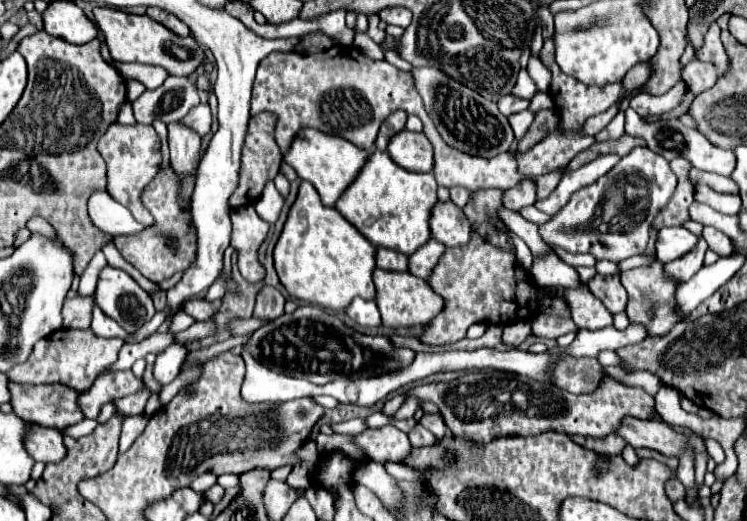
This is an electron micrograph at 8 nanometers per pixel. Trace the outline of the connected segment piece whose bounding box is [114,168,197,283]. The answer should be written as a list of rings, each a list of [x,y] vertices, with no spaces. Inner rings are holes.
[[[172,168],[166,172],[160,172],[154,182],[144,192],[144,204],[148,206],[154,224],[146,230],[134,234],[134,236],[114,236],[114,246],[120,250],[120,254],[138,268],[148,280],[160,283],[176,272],[183,272],[192,264],[197,250],[197,232],[189,212],[184,206],[178,206],[176,198],[176,178],[172,174]],[[166,236],[172,236],[172,244],[166,240]]]

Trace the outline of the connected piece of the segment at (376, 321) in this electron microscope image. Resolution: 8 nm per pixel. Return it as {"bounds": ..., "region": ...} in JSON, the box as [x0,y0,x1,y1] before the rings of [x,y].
{"bounds":[346,298,382,328],"region":[[[356,298],[354,302],[352,302],[352,306],[346,310],[346,314],[354,320],[354,322],[358,322],[360,326],[364,326],[364,328],[378,328],[382,322],[380,322],[380,312],[378,312],[378,306],[376,306],[376,302],[372,302],[372,300],[360,300],[360,298]]]}

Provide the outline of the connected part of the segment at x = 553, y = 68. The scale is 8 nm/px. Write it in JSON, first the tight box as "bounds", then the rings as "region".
{"bounds":[514,40,624,174],"region":[[[546,40],[542,50],[540,50],[540,60],[542,64],[552,72],[552,82],[550,82],[550,96],[554,98],[554,110],[558,114],[558,130],[546,134],[546,138],[542,138],[542,142],[538,142],[536,146],[532,146],[526,152],[518,152],[514,150],[514,158],[518,162],[518,172],[520,174],[550,174],[556,170],[562,170],[568,166],[568,162],[582,150],[590,148],[596,138],[594,136],[586,136],[582,132],[578,132],[584,122],[594,116],[600,114],[604,110],[608,110],[618,98],[624,98],[624,90],[622,84],[614,84],[614,86],[604,86],[604,88],[590,88],[580,84],[578,80],[566,76],[558,64],[554,62],[554,42]]]}

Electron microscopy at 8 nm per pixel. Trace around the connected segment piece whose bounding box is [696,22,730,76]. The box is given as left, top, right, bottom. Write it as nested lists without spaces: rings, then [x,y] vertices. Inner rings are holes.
[[[712,22],[708,32],[704,34],[702,46],[696,50],[696,60],[714,64],[714,68],[718,70],[718,76],[724,76],[730,72],[730,58],[720,40],[720,26],[716,22]]]

